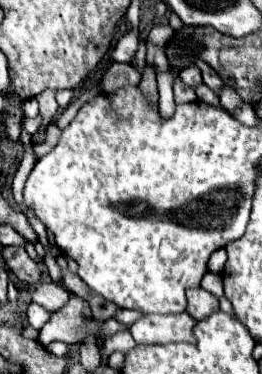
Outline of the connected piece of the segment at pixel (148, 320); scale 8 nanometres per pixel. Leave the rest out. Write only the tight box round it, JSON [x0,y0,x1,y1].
[130,311,194,345]

